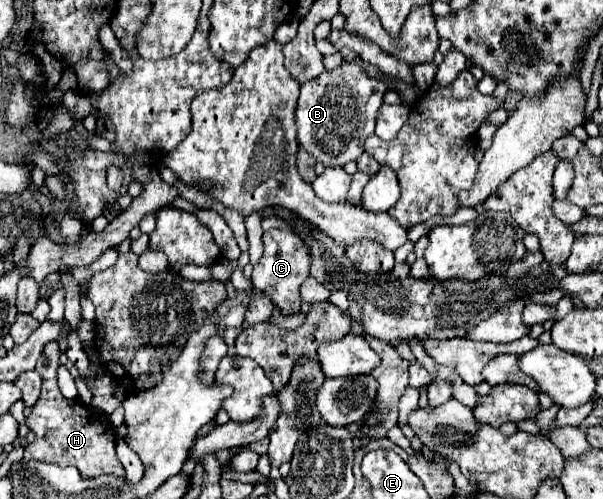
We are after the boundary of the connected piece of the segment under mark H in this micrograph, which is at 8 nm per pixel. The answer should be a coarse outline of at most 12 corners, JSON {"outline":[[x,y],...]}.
{"outline":[[59,346],[35,370],[43,390],[25,424],[25,460],[125,476],[109,416],[57,386]]}

